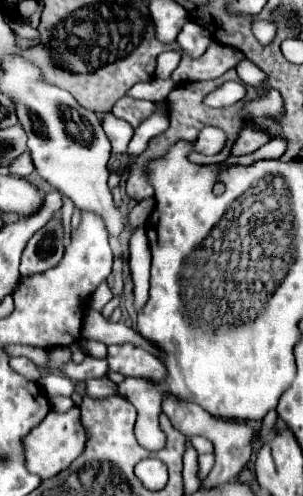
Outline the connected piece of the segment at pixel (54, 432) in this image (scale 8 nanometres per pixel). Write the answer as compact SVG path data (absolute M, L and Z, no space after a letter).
M72 407L66 413L50 411L46 419L36 425L28 437L24 439L24 449L26 449L26 465L30 473L40 475L42 479L56 477L62 469L66 469L76 457L82 455L82 449L86 445L86 429L82 427L80 421L80 409Z

